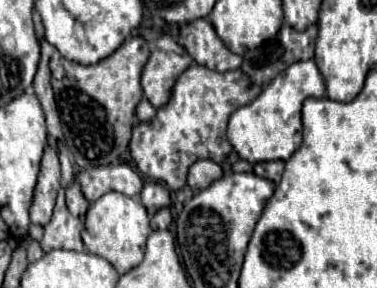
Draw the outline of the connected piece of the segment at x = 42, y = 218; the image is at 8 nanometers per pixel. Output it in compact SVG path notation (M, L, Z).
M46 145L42 161L40 161L38 183L36 183L32 205L30 205L30 223L44 227L50 221L58 189L60 189L58 149L54 145Z

